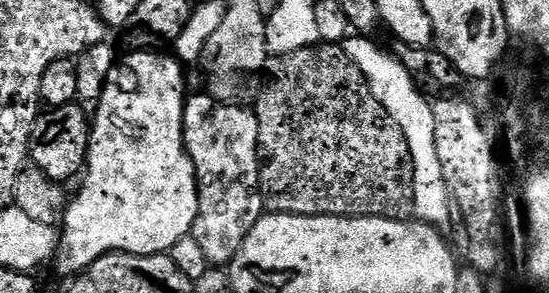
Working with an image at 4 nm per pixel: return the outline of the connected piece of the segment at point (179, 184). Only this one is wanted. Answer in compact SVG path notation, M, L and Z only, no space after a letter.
M133 50L117 62L114 69L110 69L110 77L104 86L104 92L100 102L94 108L94 118L90 123L88 137L88 162L83 172L84 188L77 195L71 196L68 207L64 211L62 230L58 235L58 250L54 255L54 264L67 277L75 277L85 271L95 259L101 259L104 255L111 255L113 251L124 251L127 255L163 255L171 252L174 241L186 237L192 230L196 214L198 213L198 193L196 192L196 170L192 164L192 158L188 156L188 150L184 147L184 91L185 68L179 59L168 53L157 53L155 50Z

